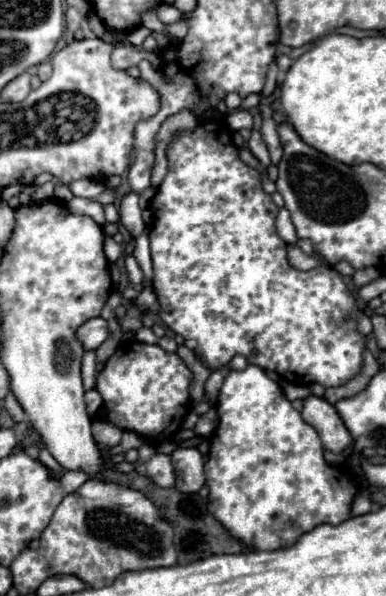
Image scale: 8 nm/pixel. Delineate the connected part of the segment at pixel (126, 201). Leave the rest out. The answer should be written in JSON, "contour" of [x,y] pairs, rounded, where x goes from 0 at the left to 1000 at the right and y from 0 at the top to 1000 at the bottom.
{"contour":[[[339,324],[313,331],[313,344],[308,344],[308,361],[313,361],[313,378],[329,384],[334,394],[345,394],[350,401],[376,388],[376,371],[365,364],[365,347],[360,347],[360,327]]]}

